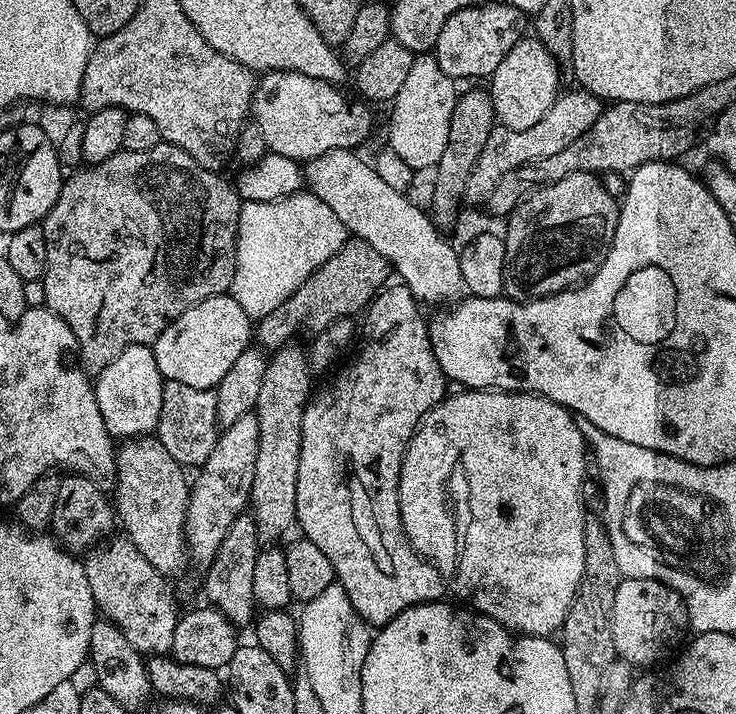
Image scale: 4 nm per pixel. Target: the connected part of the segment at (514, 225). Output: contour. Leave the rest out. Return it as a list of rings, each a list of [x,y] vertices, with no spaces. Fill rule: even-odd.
[[[579,172],[578,174],[570,174],[566,178],[562,178],[553,184],[545,184],[533,191],[531,194],[525,195],[520,203],[512,209],[507,217],[508,232],[503,233],[504,245],[506,246],[506,262],[504,263],[504,296],[513,302],[535,302],[543,298],[543,296],[553,296],[555,292],[566,292],[569,288],[579,285],[581,282],[592,276],[600,269],[600,264],[606,258],[606,254],[612,245],[612,239],[616,233],[618,226],[618,218],[620,217],[620,205],[617,197],[612,197],[608,193],[608,188],[603,184],[601,177],[594,172]],[[572,263],[574,267],[569,272],[556,273],[556,267],[559,264]]]

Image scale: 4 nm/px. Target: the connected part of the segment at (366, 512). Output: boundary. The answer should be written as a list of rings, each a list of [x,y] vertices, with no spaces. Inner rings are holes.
[[[403,283],[385,287],[376,293],[371,301],[372,313],[368,316],[368,329],[364,332],[364,345],[356,356],[356,361],[349,366],[348,372],[340,372],[336,376],[336,384],[324,388],[315,393],[309,399],[308,405],[302,414],[302,454],[298,458],[298,498],[296,499],[296,524],[301,528],[303,539],[314,542],[326,558],[330,558],[330,566],[334,566],[336,579],[346,590],[350,598],[352,608],[360,615],[361,621],[369,626],[383,626],[391,624],[395,616],[400,616],[402,610],[417,606],[431,606],[443,601],[446,596],[446,582],[442,574],[424,559],[408,541],[408,535],[404,532],[404,522],[400,517],[400,471],[404,461],[404,452],[408,449],[408,441],[416,432],[416,427],[423,420],[426,413],[435,404],[440,403],[446,395],[446,377],[443,370],[438,366],[438,358],[432,349],[432,338],[429,325],[424,324],[424,316],[420,313],[421,305],[412,296],[411,290],[405,288]]]

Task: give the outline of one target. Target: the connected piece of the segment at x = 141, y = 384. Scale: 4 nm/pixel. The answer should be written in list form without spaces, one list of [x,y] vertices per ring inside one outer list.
[[[135,344],[127,347],[116,359],[112,359],[94,380],[95,400],[101,411],[102,420],[107,432],[115,439],[125,440],[142,438],[151,435],[160,421],[162,410],[162,390],[164,389],[164,374],[160,370],[155,351],[145,344]]]

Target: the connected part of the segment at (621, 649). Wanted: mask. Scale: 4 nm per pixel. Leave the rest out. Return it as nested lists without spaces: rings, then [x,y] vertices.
[[[634,578],[633,580],[621,579],[618,590],[614,594],[614,610],[612,611],[612,633],[614,634],[614,646],[616,647],[617,657],[620,657],[623,661],[626,661],[632,666],[637,666],[637,664],[648,664],[644,666],[655,665],[652,664],[655,662],[655,660],[661,659],[660,661],[663,661],[665,659],[663,656],[666,655],[667,652],[679,642],[680,635],[683,634],[684,628],[686,632],[688,627],[688,611],[686,610],[686,606],[682,602],[682,598],[679,596],[679,594],[676,593],[670,586],[666,586],[662,582],[651,580],[650,578]]]

